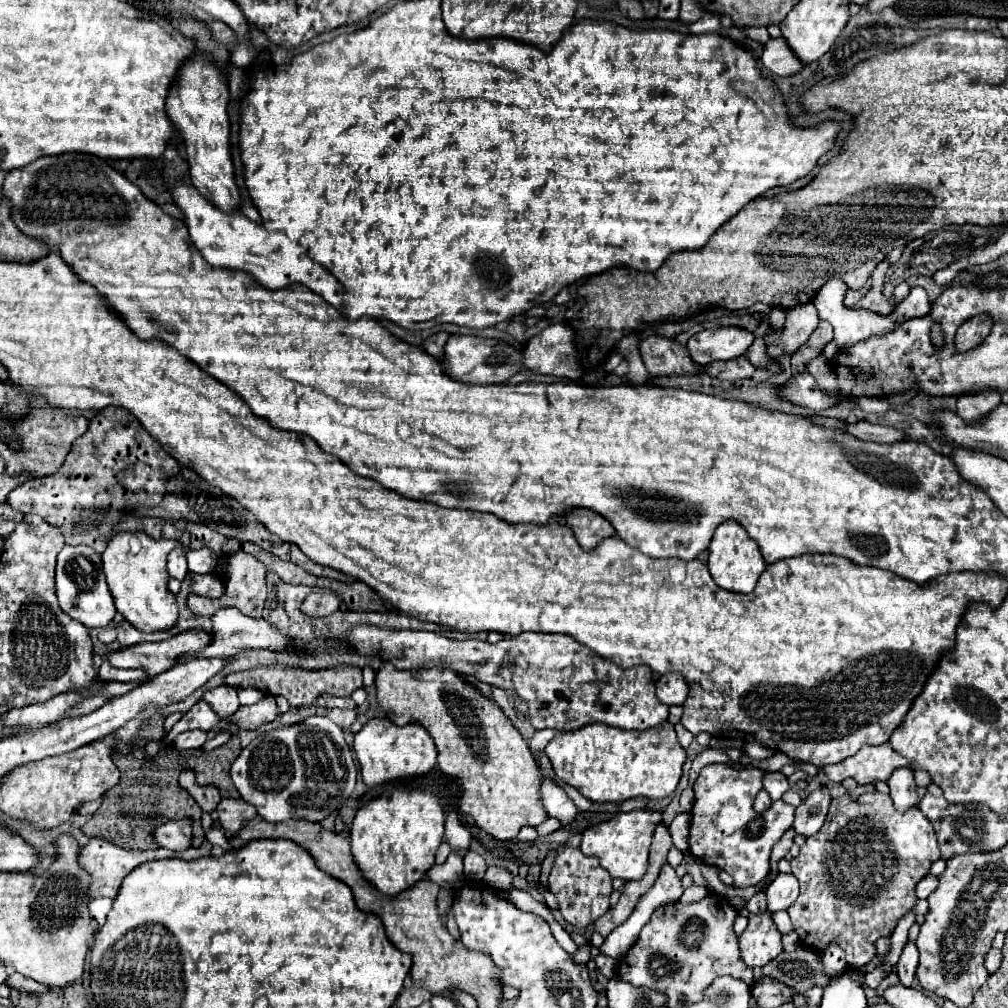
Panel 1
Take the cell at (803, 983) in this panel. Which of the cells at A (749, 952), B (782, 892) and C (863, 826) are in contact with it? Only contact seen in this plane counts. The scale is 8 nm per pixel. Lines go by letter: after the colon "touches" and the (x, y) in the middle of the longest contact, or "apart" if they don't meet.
A: touches (770, 961)
B: apart
C: touches (809, 948)

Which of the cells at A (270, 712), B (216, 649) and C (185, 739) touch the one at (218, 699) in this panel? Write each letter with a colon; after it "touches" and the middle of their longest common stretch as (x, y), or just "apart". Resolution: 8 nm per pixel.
A: touches (234, 711)
B: apart
C: apart

